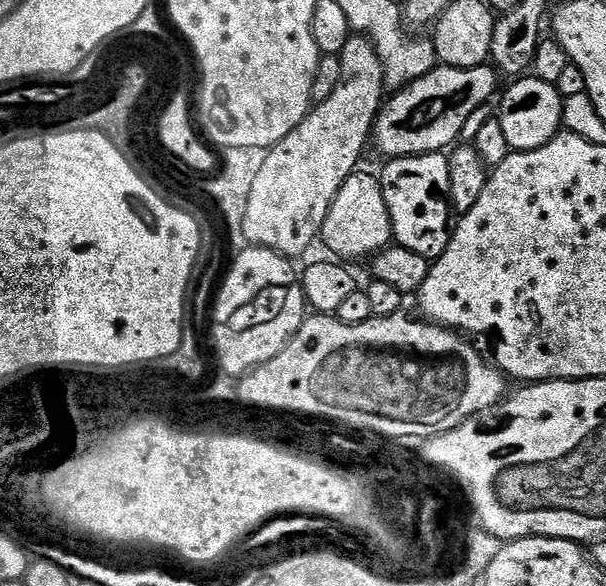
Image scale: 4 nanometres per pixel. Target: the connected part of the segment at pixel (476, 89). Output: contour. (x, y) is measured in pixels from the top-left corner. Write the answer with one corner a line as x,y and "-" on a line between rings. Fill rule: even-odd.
488,64
476,68
431,68
422,78
411,80
383,101
374,125
374,148
376,144
384,158
421,156
451,149
460,140
466,118
497,95
496,76
497,69

